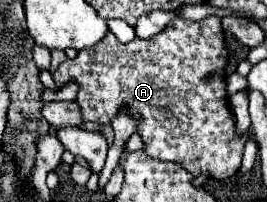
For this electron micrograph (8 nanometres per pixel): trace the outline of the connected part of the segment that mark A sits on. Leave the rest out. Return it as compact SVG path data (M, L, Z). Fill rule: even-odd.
M207 17L203 21L175 19L151 39L135 37L131 43L119 43L113 33L105 33L105 37L91 49L79 51L75 59L65 59L59 69L53 71L53 79L57 89L63 89L71 81L79 85L75 101L81 107L83 123L95 121L99 125L111 125L113 117L125 105L127 113L131 113L137 121L137 133L141 135L145 143L143 151L149 157L175 161L195 177L207 173L209 177L221 181L233 177L239 171L245 141L251 137L249 131L239 135L235 129L235 115L231 113L227 103L227 59L229 57L219 17Z

